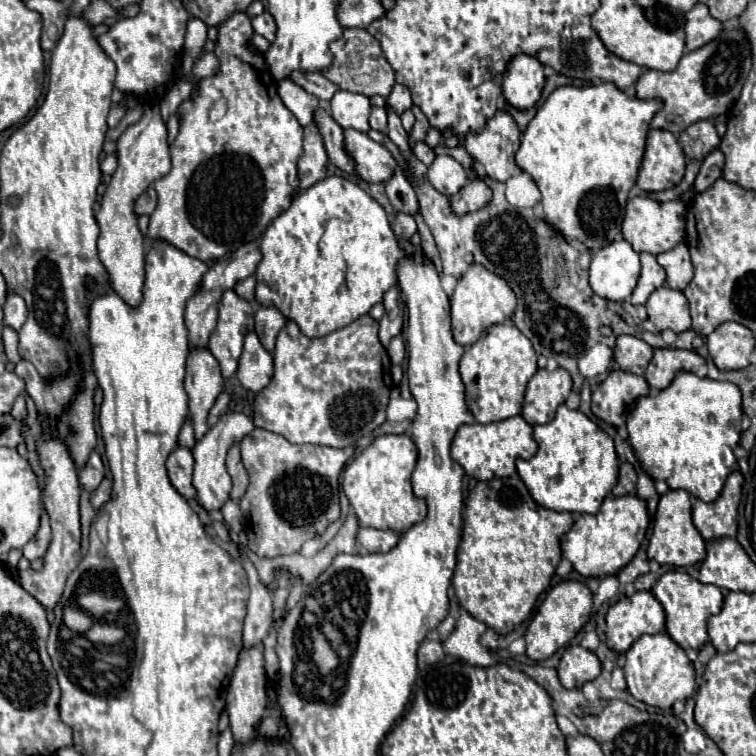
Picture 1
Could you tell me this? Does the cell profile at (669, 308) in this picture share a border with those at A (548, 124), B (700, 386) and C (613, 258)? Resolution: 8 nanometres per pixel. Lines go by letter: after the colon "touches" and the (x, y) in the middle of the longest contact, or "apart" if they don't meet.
A: apart
B: apart
C: apart

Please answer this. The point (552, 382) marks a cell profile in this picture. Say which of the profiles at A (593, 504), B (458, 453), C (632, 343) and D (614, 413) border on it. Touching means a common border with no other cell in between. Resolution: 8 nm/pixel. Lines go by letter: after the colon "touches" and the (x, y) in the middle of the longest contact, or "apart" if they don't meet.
A: touches (552, 418)
B: touches (526, 420)
C: apart
D: apart

